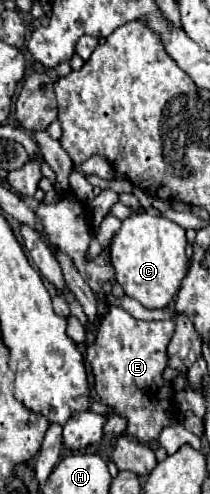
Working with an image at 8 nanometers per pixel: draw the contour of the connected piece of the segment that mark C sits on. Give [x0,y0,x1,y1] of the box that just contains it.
[111,214,189,310]

